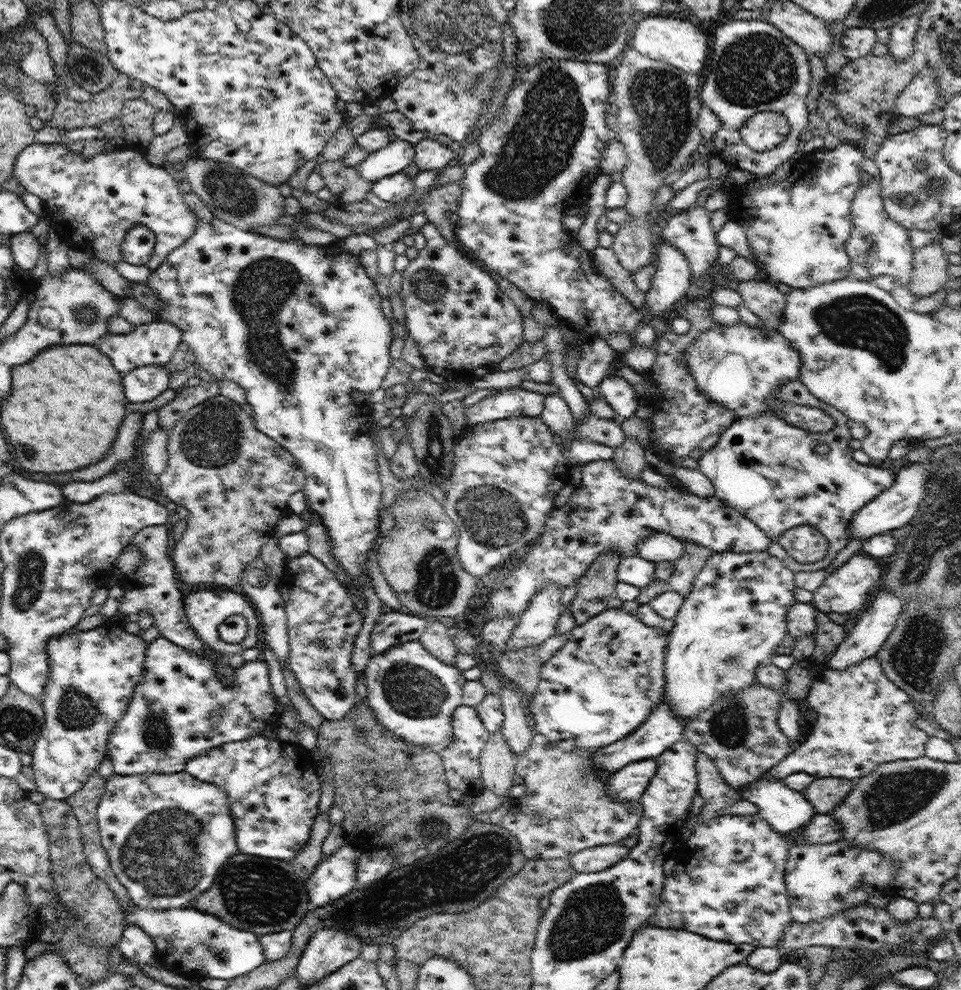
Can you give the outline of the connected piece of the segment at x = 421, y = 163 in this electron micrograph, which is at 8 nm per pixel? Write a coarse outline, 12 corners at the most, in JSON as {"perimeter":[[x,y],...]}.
{"perimeter":[[436,137],[414,145],[420,172],[444,169],[458,159]]}

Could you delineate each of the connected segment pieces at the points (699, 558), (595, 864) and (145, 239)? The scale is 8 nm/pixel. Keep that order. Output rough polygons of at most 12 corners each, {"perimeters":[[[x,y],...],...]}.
{"perimeters":[[[684,542],[674,562],[670,588],[688,596],[694,580],[712,553]],[[621,843],[568,857],[576,873],[598,872],[623,860]],[[140,224],[126,232],[122,258],[145,269],[155,234]]]}

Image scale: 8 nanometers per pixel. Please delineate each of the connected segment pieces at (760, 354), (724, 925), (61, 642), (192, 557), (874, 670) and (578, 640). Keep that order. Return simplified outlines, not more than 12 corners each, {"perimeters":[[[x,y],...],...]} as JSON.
{"perimeters":[[[778,330],[701,332],[681,357],[700,394],[736,419],[770,410],[810,433],[836,420],[778,401],[800,379]],[[695,824],[650,922],[779,947],[789,842]],[[122,622],[48,640],[36,791],[108,755],[148,644]],[[218,394],[169,430],[160,492],[189,512],[192,585],[239,584],[298,459]],[[876,655],[824,669],[818,718],[770,768],[858,780],[925,755],[922,712]],[[622,607],[541,668],[533,729],[602,748],[664,698],[669,632]]]}

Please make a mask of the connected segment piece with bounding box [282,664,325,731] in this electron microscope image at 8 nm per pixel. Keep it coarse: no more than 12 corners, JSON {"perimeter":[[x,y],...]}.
{"perimeter":[[282,666],[298,718],[318,731],[324,715],[302,692],[289,666]]}

